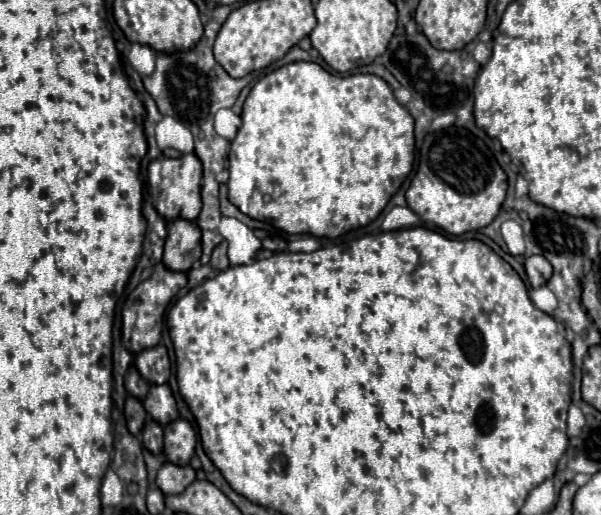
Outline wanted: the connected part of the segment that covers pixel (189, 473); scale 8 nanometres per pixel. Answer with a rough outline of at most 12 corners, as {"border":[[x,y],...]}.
{"border":[[164,463],[156,485],[164,495],[180,495],[194,481],[190,465]]}

